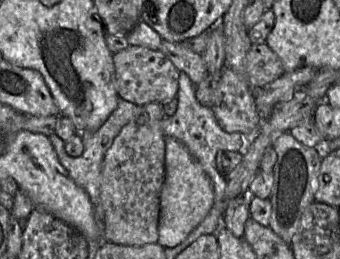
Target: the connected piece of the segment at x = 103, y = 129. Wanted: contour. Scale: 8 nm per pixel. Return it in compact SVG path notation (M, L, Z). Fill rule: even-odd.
M119 97L118 104L114 112L96 131L84 131L78 134L82 138L84 151L79 157L71 157L65 151L65 142L56 134L49 138L60 164L67 170L70 178L88 194L93 205L96 218L103 224L104 210L101 202L100 183L101 171L104 157L112 146L114 139L120 133L121 129L142 112L142 106L137 105Z

